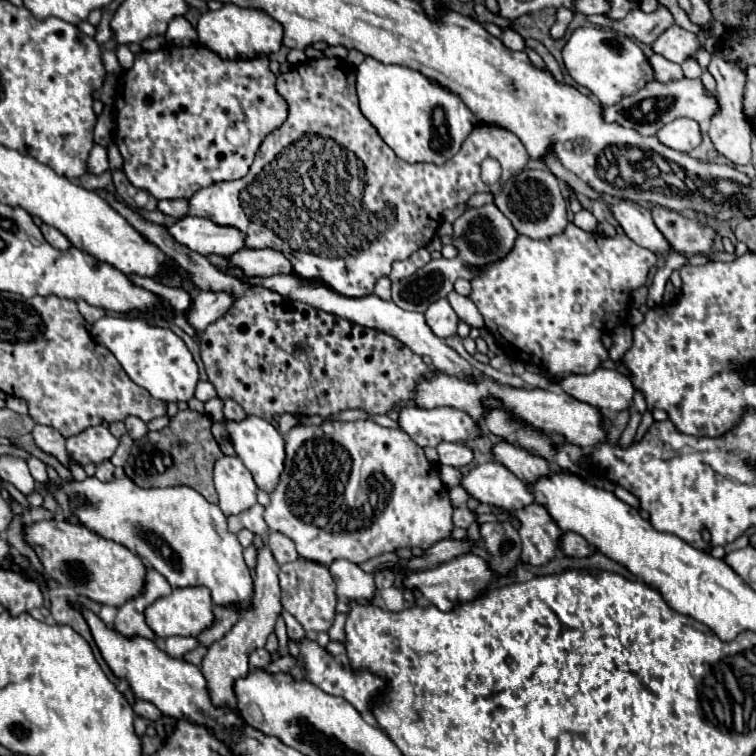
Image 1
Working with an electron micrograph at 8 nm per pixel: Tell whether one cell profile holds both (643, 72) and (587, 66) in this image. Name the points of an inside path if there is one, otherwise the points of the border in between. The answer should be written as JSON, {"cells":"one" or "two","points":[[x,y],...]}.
{"cells":"one","points":[[614,75]]}

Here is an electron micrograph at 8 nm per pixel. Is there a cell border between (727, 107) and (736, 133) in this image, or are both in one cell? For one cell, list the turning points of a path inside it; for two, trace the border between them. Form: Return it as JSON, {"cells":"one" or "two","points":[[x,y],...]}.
{"cells":"one","points":[[726,120]]}

